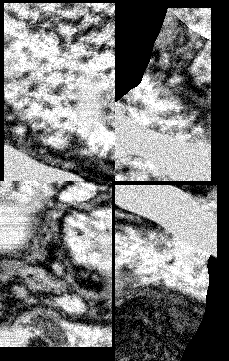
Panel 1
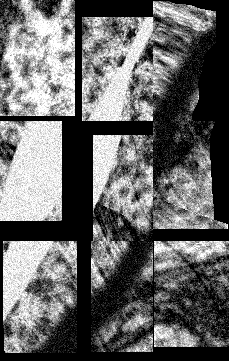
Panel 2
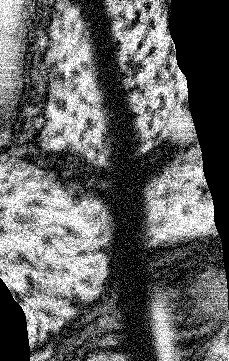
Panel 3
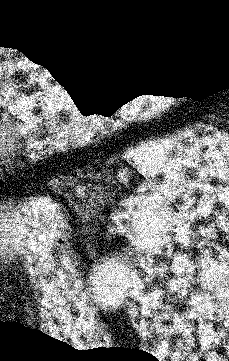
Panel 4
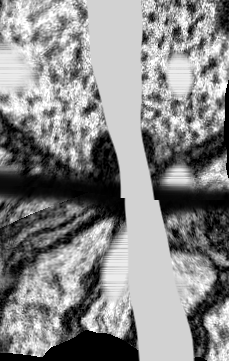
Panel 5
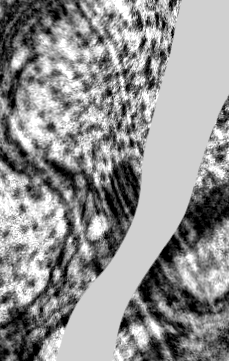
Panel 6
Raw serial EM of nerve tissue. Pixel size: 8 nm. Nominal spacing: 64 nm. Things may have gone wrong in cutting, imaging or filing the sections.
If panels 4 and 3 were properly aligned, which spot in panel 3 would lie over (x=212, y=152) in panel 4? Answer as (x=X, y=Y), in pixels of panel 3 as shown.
(x=76, y=62)

